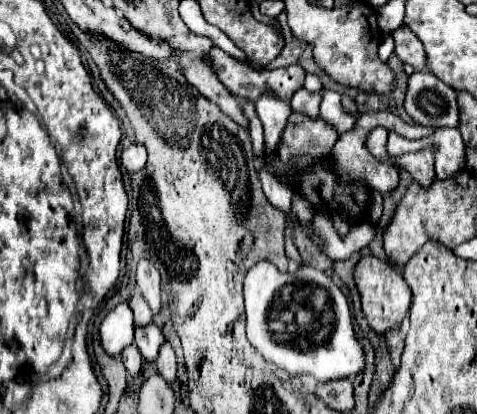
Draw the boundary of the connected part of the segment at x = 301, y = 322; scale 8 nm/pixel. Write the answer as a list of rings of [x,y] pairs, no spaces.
[[[257,261],[245,275],[243,285],[245,311],[247,311],[247,339],[249,343],[271,363],[281,367],[291,375],[313,375],[317,381],[333,381],[333,379],[353,379],[363,371],[365,359],[363,349],[355,339],[355,331],[351,325],[351,313],[343,291],[331,281],[323,271],[301,265],[293,275],[281,273],[271,261]]]

